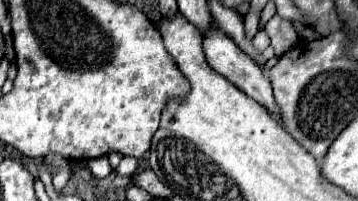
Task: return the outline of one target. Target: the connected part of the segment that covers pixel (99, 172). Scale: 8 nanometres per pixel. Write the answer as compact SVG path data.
M99 156L99 158L91 158L91 160L87 160L87 164L89 164L89 168L91 168L91 172L93 172L93 176L95 178L107 178L111 172L113 172L113 168L111 168L111 164L109 164L109 160L107 160L107 156Z

